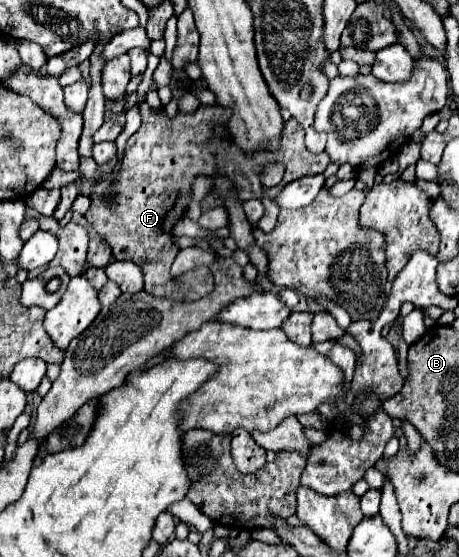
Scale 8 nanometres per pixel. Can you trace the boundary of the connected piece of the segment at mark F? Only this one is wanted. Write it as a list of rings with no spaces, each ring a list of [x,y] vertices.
[[[141,102],[139,114],[141,114],[141,120],[143,120],[141,128],[127,140],[123,166],[121,166],[121,172],[119,172],[117,210],[107,208],[105,192],[107,192],[109,180],[101,180],[93,186],[93,192],[89,196],[93,202],[91,202],[91,210],[85,214],[85,218],[99,232],[99,236],[103,236],[109,242],[109,246],[113,248],[113,256],[117,260],[133,260],[135,264],[139,264],[143,268],[145,290],[155,294],[155,296],[171,296],[171,290],[175,290],[175,288],[169,288],[169,280],[171,280],[169,268],[171,268],[175,254],[177,254],[177,248],[171,242],[173,240],[171,230],[173,230],[173,222],[177,222],[183,216],[183,212],[187,210],[187,204],[189,204],[189,198],[191,198],[191,182],[197,174],[213,176],[215,164],[217,164],[219,170],[223,174],[227,174],[229,180],[235,184],[235,188],[239,192],[239,200],[243,202],[243,200],[251,200],[251,198],[263,198],[265,188],[261,184],[261,174],[263,174],[265,164],[269,164],[269,162],[283,162],[283,166],[285,166],[285,176],[283,176],[281,184],[277,186],[277,192],[281,192],[291,180],[297,180],[297,178],[307,176],[307,174],[321,174],[329,164],[329,158],[327,158],[325,152],[313,154],[313,152],[305,150],[305,142],[303,142],[305,130],[293,118],[285,122],[283,144],[279,146],[279,150],[275,154],[261,152],[253,158],[245,158],[243,152],[233,142],[221,142],[219,138],[213,138],[213,122],[225,124],[227,118],[229,118],[229,112],[221,110],[221,106],[199,106],[195,112],[181,112],[179,110],[173,118],[169,118],[163,108],[153,110],[153,108],[149,108],[147,102]]]

